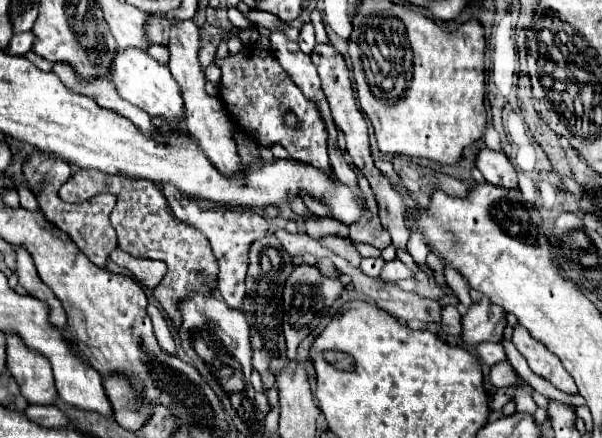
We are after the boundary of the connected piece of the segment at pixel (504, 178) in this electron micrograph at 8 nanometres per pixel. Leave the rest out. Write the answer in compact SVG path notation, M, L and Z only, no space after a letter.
M483 149L475 161L481 175L491 183L507 189L517 189L517 171L509 163L507 155L501 151Z

